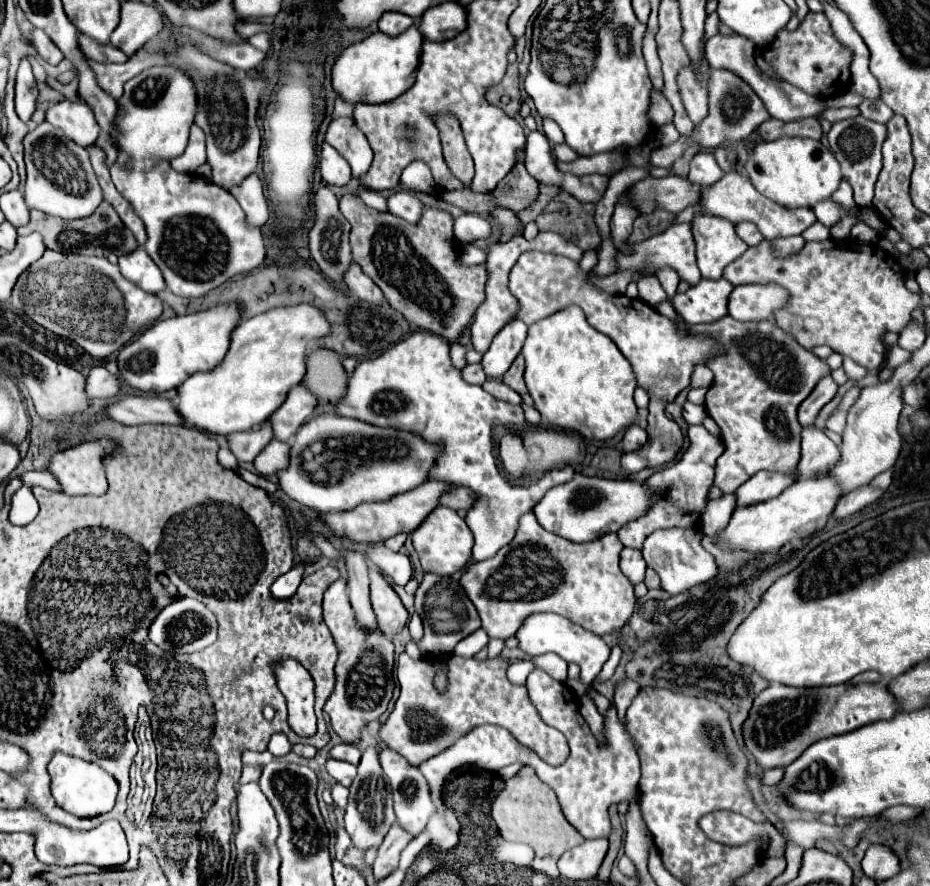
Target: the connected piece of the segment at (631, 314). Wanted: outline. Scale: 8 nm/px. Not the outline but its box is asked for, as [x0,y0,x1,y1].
[510,252,724,474]

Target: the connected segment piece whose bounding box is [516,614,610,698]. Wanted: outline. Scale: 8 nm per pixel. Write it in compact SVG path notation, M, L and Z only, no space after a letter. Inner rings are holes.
M532 614L524 620L522 628L518 630L516 638L520 640L520 648L524 652L528 652L530 656L538 656L538 654L546 654L546 652L554 652L560 658L564 658L566 662L574 662L580 666L580 680L567 679L565 685L580 698L586 690L588 684L592 684L592 680L600 674L604 662L610 656L610 646L596 634L572 624L570 620L558 616L558 614Z

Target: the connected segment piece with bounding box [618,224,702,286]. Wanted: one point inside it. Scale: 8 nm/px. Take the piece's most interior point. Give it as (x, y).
(675, 247)

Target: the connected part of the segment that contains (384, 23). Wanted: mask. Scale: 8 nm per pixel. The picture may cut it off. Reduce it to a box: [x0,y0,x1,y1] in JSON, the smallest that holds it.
[378,12,414,36]

